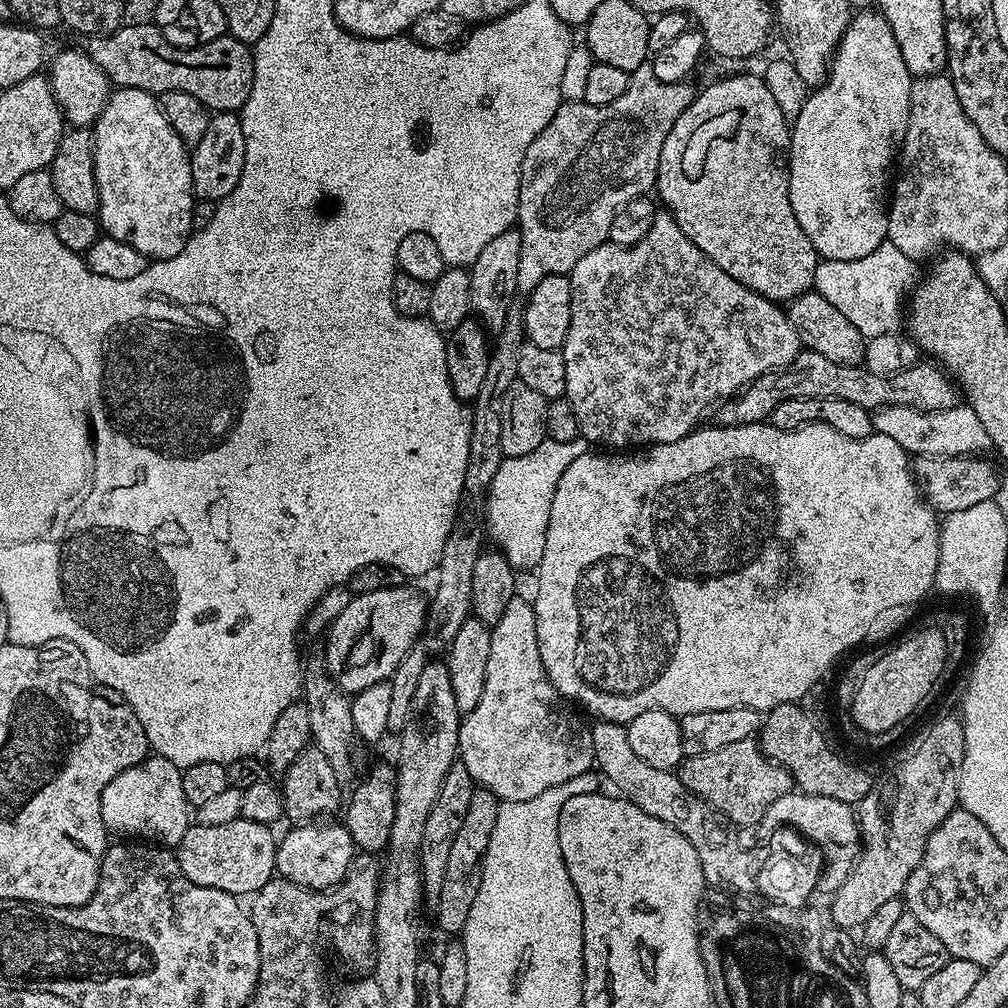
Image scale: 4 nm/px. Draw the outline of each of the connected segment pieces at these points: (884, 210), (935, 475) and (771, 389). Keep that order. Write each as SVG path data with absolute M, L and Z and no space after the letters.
M860 10L848 23L848 29L844 32L840 45L836 47L836 55L832 57L832 63L828 69L828 78L809 95L808 100L802 106L802 114L798 114L796 120L791 121L790 135L792 144L788 148L788 185L790 186L790 206L794 206L794 218L798 218L798 226L810 238L817 257L826 260L853 260L854 258L866 258L883 240L888 239L888 205L890 203L890 177L894 172L894 165L898 160L901 144L906 138L906 126L910 118L910 90L913 77L910 70L906 70L906 62L902 62L902 50L898 50L898 42L894 42L894 30L886 22L886 18L876 10Z
M979 455L974 456L918 456L914 460L914 475L920 485L920 495L937 513L947 514L987 505L1000 488L1000 472Z
M801 351L789 367L778 372L767 372L754 383L749 384L743 392L730 400L723 401L715 409L715 423L720 426L738 426L739 424L759 424L767 421L772 415L774 406L790 398L803 396L829 396L842 398L842 402L854 402L869 410L886 406L910 406L923 412L950 410L961 403L962 393L956 387L955 380L935 362L918 362L902 374L870 374L870 370L860 364L839 364L830 362L817 352Z

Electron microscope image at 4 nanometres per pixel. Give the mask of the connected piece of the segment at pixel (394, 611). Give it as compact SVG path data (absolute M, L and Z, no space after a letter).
M403 583L397 588L383 588L353 595L346 610L343 610L327 629L328 649L322 652L322 657L332 680L344 693L365 692L378 682L391 681L393 674L398 670L398 662L402 662L402 658L406 658L408 651L417 647L426 628L429 601L425 593L423 596L418 589L408 587L407 583Z

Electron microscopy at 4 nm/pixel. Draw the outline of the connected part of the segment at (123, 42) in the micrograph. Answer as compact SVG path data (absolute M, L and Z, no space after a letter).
M125 23L118 31L109 36L90 36L86 40L88 57L107 74L109 81L116 88L137 88L153 94L182 90L182 94L190 94L198 98L205 108L213 113L239 113L240 108L250 98L250 86L254 82L254 58L252 48L233 36L224 35L214 42L193 43L193 48L179 48L167 40L165 33L157 28L155 23L131 24Z

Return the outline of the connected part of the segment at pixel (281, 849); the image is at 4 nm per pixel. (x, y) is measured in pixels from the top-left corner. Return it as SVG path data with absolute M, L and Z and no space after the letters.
M300 822L292 826L284 837L279 837L276 846L276 872L279 879L289 880L303 888L312 888L315 892L326 892L342 883L358 849L343 823L328 823L332 822Z

